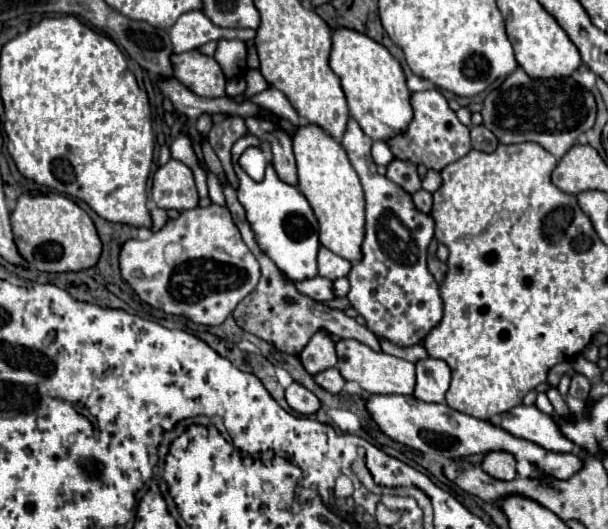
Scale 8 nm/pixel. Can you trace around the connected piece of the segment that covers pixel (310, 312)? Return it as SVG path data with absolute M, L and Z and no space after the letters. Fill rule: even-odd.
M226 179L222 183L222 191L224 191L224 197L226 197L226 207L230 209L232 213L232 219L244 239L244 243L248 245L248 249L256 255L258 263L260 263L260 269L262 269L262 277L256 285L256 289L244 297L244 301L238 303L238 307L234 309L234 319L238 323L240 329L272 343L278 351L282 353L290 353L290 355L298 355L306 345L308 345L308 339L312 339L312 335L318 331L318 329L326 329L330 333L334 333L336 337L340 339L356 339L368 347L372 347L374 351L382 351L380 349L380 341L378 337L368 331L364 325L358 325L354 319L346 317L344 311L340 309L330 309L326 305L320 305L316 303L314 299L310 297L304 297L300 295L282 275L282 271L272 263L272 259L268 255L264 255L260 249L258 249L258 243L254 241L254 233L246 221L246 213L244 213L244 207L238 203L238 197L236 197L236 189L230 185L230 181ZM286 297L292 297L294 299L294 305L288 305L286 303Z

